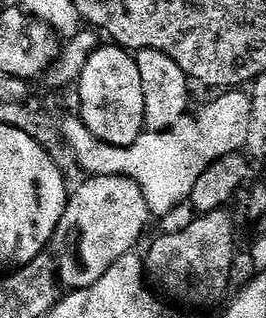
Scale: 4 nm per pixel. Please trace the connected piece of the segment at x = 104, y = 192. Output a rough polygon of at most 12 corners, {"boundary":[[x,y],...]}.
{"boundary":[[132,179],[73,187],[52,243],[83,290],[137,247],[152,218]]}

